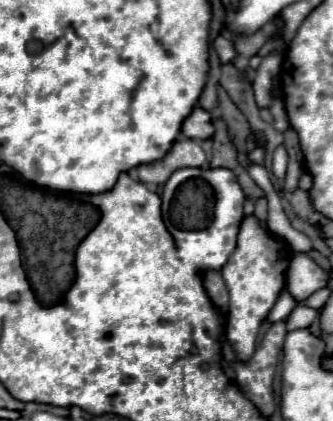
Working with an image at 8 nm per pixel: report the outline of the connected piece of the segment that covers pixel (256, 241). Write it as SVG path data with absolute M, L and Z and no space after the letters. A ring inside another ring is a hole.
M254 215L244 217L238 233L238 245L232 257L228 259L228 263L222 267L222 277L230 293L226 337L232 349L236 351L236 357L242 361L250 359L256 349L260 323L266 319L280 291L286 285L286 271L288 271L290 259L292 259L292 249L284 239L266 231Z

